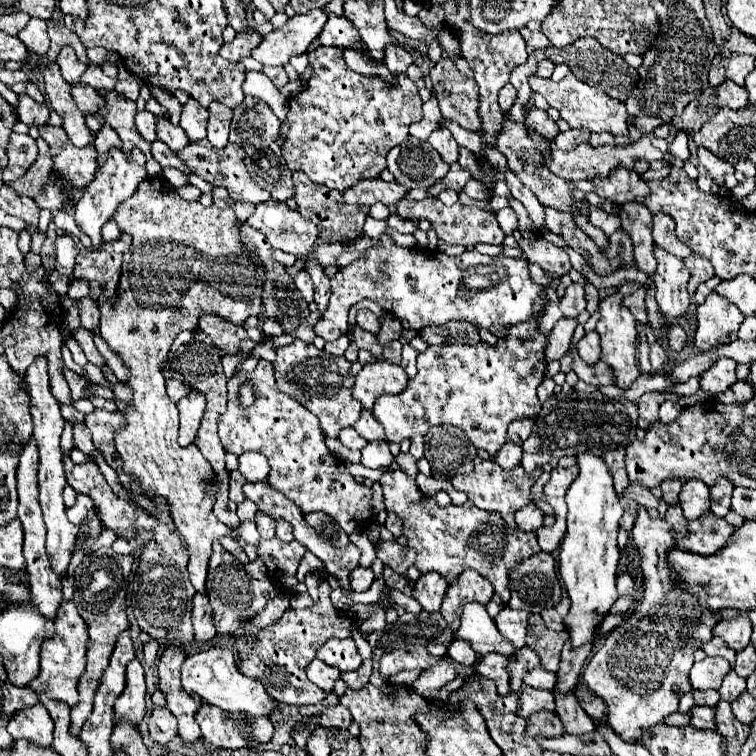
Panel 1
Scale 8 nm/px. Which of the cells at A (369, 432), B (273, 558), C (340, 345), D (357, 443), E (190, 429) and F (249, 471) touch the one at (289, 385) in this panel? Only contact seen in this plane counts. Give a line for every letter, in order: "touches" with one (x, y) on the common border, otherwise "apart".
A: touches (359, 417)
B: apart
C: touches (332, 354)
D: touches (343, 429)
E: apart
F: apart

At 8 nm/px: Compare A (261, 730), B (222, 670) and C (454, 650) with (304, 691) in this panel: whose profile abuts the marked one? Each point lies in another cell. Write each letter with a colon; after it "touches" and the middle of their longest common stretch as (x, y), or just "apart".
A: apart
B: touches (255, 678)
C: apart

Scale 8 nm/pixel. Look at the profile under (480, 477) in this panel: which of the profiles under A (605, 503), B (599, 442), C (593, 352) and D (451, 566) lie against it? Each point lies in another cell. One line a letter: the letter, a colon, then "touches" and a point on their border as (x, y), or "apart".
A: apart
B: touches (527, 471)
C: apart
D: touches (492, 511)

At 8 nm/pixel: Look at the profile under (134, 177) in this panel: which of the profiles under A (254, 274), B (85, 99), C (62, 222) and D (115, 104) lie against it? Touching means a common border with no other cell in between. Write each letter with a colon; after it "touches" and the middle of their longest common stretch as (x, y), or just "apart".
A: touches (129, 197)
B: apart
C: touches (81, 229)
D: touches (141, 152)

